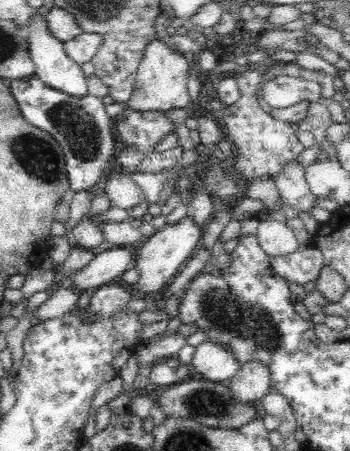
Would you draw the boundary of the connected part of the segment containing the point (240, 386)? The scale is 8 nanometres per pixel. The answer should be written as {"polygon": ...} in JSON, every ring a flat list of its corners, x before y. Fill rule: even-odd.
{"polygon":[[248,360,228,380,226,386,230,388,236,402,246,403,262,399,270,389,270,368,260,360]]}

